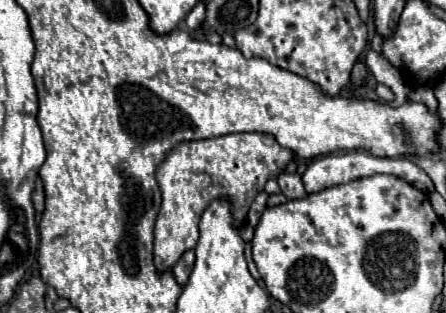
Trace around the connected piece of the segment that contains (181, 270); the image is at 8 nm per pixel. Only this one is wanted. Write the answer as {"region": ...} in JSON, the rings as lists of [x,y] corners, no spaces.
{"region":[[[189,249],[187,253],[183,253],[181,259],[175,263],[173,275],[175,275],[175,279],[177,279],[179,285],[185,285],[189,281],[189,275],[193,271],[193,263],[195,263],[195,251],[193,249]]]}

